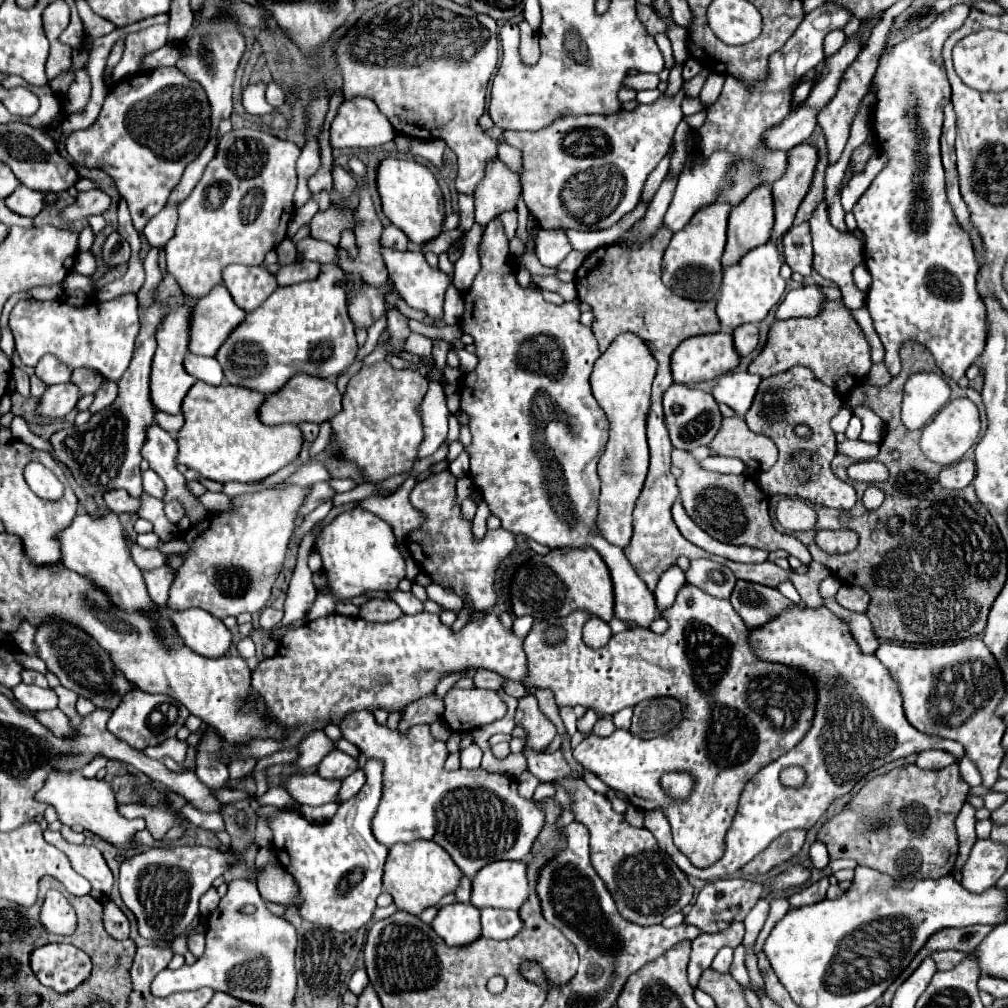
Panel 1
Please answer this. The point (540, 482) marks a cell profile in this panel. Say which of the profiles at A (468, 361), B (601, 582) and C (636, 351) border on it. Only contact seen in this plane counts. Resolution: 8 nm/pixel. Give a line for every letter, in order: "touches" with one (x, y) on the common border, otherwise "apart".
A: touches (476, 363)
B: touches (602, 560)
C: touches (604, 414)

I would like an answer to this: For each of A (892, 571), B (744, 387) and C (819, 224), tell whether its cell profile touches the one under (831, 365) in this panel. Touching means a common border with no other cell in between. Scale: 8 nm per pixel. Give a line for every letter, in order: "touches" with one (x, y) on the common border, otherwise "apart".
A: touches (853, 387)
B: touches (754, 373)
C: touches (845, 304)

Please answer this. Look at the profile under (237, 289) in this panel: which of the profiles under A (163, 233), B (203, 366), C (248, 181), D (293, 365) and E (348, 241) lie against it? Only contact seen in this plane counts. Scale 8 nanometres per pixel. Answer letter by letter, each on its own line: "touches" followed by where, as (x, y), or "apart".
A: apart
B: apart
C: touches (237, 263)
D: touches (264, 300)
E: apart

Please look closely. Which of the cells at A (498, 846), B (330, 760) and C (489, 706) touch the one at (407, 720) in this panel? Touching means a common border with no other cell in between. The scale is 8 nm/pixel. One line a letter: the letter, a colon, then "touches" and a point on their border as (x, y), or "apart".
A: touches (411, 726)
B: apart
C: touches (443, 709)

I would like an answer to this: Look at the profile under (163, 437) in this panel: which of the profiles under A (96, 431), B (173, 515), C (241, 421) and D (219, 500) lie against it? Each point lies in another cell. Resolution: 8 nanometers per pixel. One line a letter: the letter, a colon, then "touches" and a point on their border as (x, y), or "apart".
A: touches (145, 438)
B: touches (179, 503)
C: touches (177, 448)
D: touches (201, 504)

